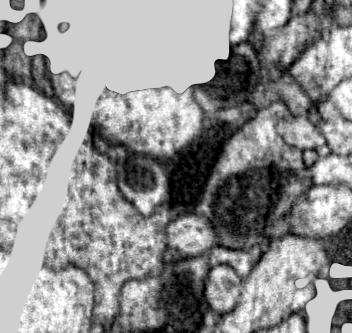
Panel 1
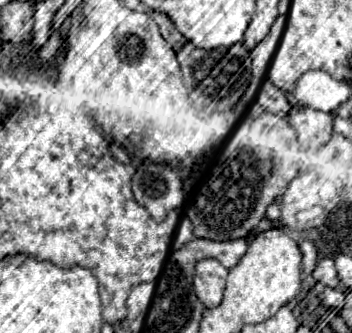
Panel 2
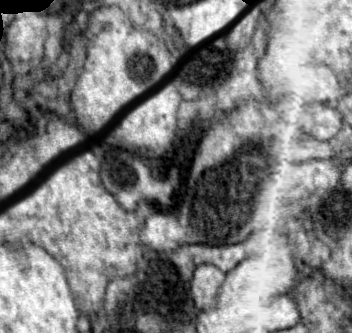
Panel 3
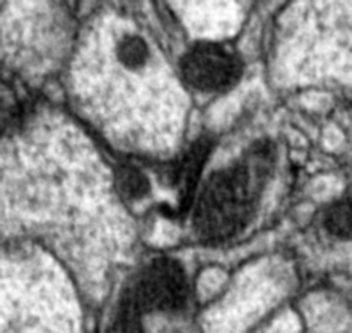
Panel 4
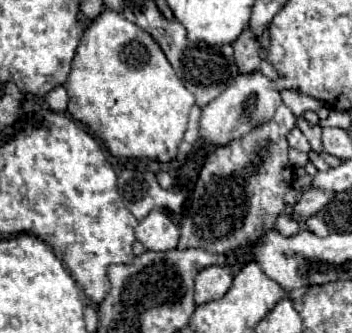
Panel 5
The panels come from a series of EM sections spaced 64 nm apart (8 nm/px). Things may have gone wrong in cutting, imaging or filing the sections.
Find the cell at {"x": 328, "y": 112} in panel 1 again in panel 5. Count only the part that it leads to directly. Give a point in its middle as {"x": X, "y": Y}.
{"x": 337, "y": 142}

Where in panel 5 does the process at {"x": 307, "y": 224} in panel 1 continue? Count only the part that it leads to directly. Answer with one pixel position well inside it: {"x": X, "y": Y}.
{"x": 346, "y": 177}

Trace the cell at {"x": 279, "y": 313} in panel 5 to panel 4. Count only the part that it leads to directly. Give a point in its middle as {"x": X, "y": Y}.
{"x": 286, "y": 324}

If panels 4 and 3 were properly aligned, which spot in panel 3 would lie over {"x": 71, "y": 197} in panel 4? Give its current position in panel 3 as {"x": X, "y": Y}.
{"x": 57, "y": 189}

